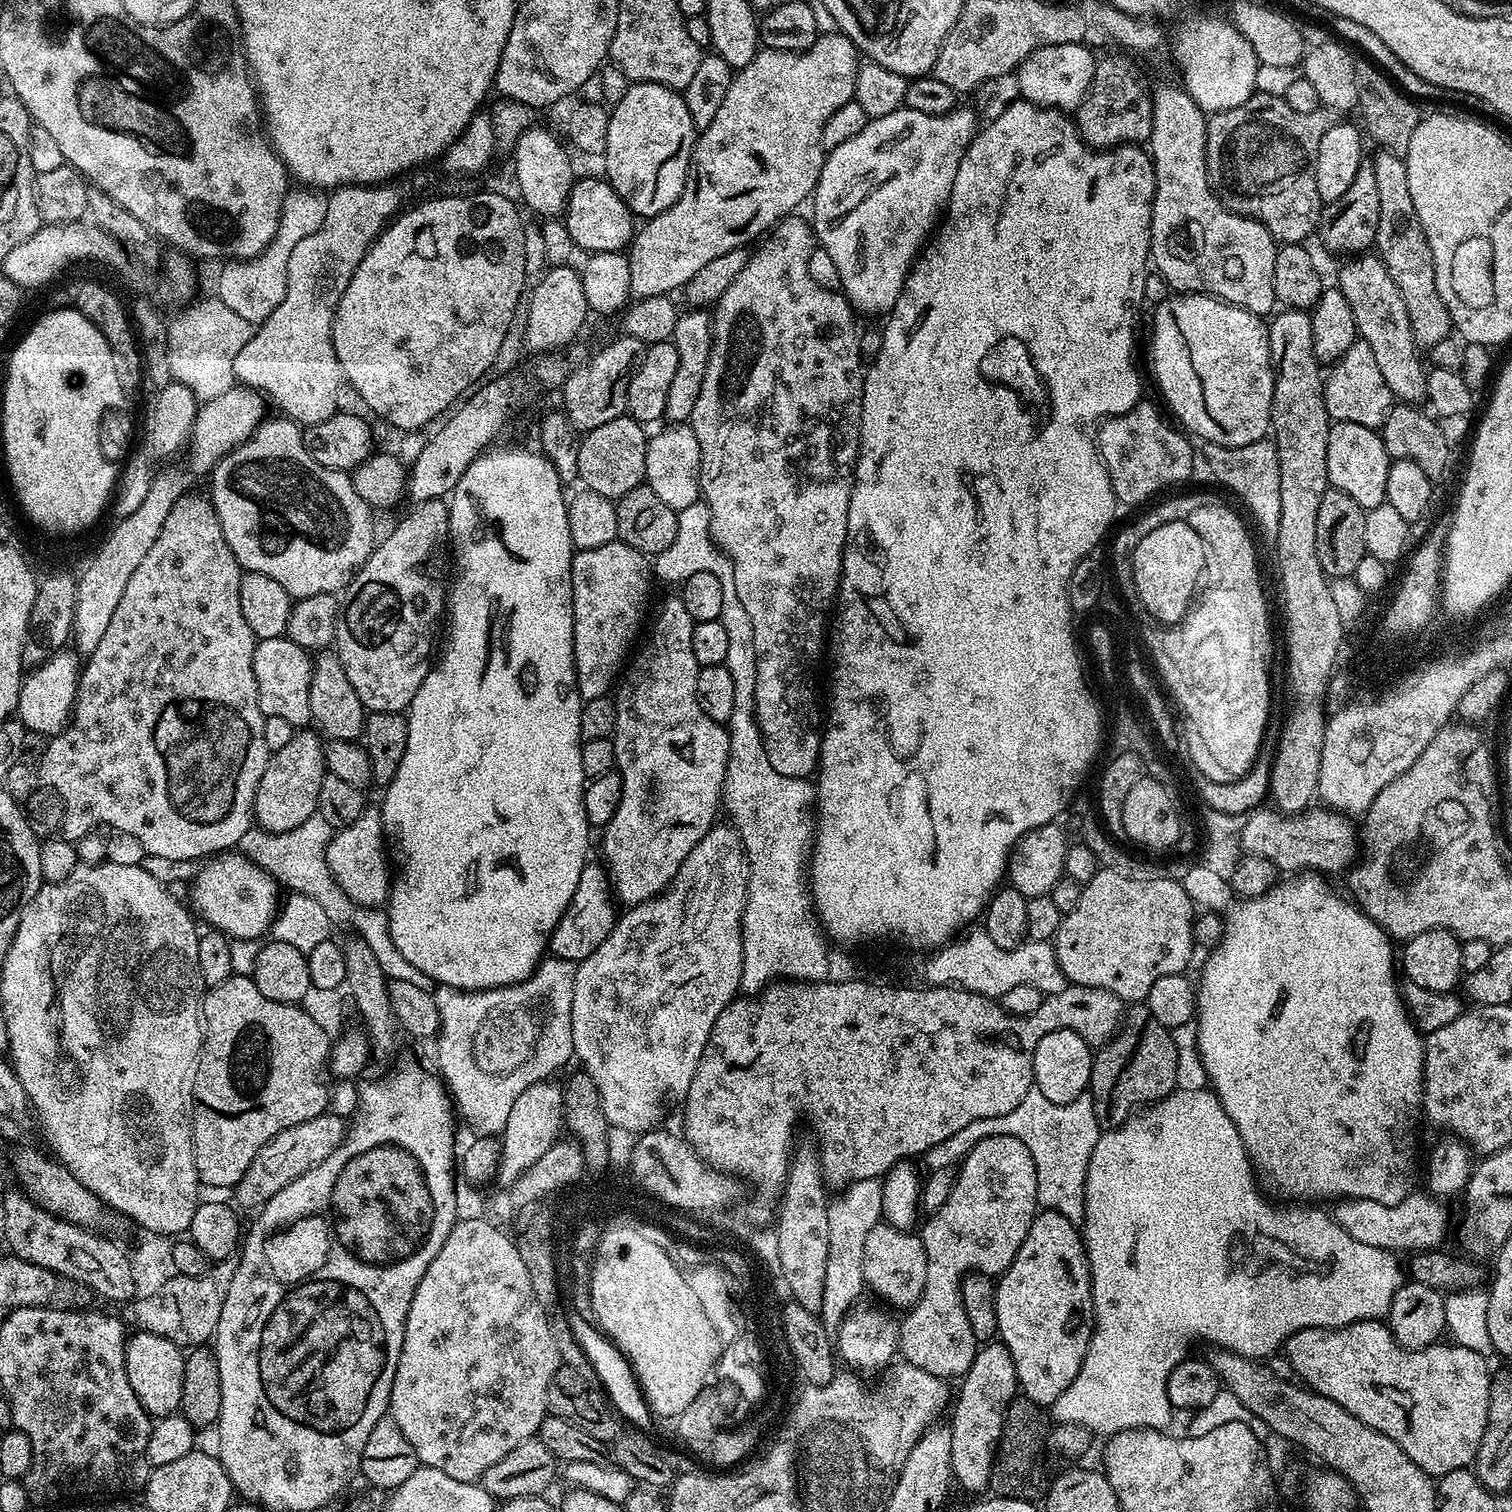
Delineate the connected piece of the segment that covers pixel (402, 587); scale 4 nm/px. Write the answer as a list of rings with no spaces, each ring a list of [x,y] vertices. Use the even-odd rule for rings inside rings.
[[[443,499],[425,500],[422,506],[408,512],[392,528],[384,541],[377,543],[368,561],[356,571],[343,589],[340,617],[336,627],[334,651],[339,656],[354,686],[354,694],[368,712],[404,712],[411,708],[418,686],[434,667],[432,643],[436,640],[436,623],[446,612],[446,576],[444,559],[450,556],[448,505]]]

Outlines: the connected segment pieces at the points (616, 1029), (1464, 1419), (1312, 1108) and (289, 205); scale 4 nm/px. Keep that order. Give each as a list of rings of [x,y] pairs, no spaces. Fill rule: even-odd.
[[[717,822],[686,854],[678,874],[672,883],[651,900],[644,900],[640,904],[631,905],[628,912],[617,919],[614,930],[606,934],[606,942],[590,954],[590,958],[579,961],[576,964],[574,974],[574,1006],[570,1014],[570,1030],[572,1031],[571,1051],[580,1059],[579,1067],[590,1078],[594,1078],[594,1086],[598,1086],[598,1094],[602,1098],[602,1110],[606,1114],[609,1125],[613,1128],[621,1128],[633,1134],[641,1134],[655,1129],[661,1122],[660,1115],[664,1112],[664,1099],[671,1092],[683,1094],[687,1092],[690,1082],[694,1078],[694,1070],[698,1070],[698,1062],[706,1050],[706,1042],[714,1030],[714,1022],[718,1022],[718,1014],[726,1010],[726,1006],[737,999],[741,991],[740,979],[742,978],[742,914],[748,897],[748,857],[744,851],[744,840],[739,831],[731,823]]]
[[[1383,1319],[1359,1320],[1345,1328],[1303,1328],[1282,1345],[1282,1356],[1319,1396],[1338,1402],[1354,1418],[1386,1434],[1427,1476],[1439,1478],[1475,1465],[1478,1446],[1486,1434],[1490,1414],[1493,1373],[1488,1373],[1484,1352],[1463,1348],[1455,1342],[1437,1342],[1429,1348],[1404,1348]]]
[[[1196,864],[1189,870],[1185,876],[1182,876],[1182,883],[1186,894],[1197,905],[1209,904],[1213,913],[1219,914],[1224,921],[1224,934],[1220,937],[1220,943],[1211,949],[1212,952],[1208,956],[1208,961],[1204,964],[1204,969],[1200,972],[1200,984],[1196,988],[1196,1015],[1194,1021],[1197,1024],[1197,1050],[1200,1052],[1202,1066],[1208,1075],[1208,1084],[1211,1091],[1215,1092],[1216,1097],[1220,1100],[1222,1110],[1226,1110],[1226,1114],[1230,1114],[1230,1122],[1234,1122],[1234,1126],[1238,1130],[1238,1134],[1242,1138],[1244,1148],[1248,1151],[1248,1159],[1252,1162],[1252,1167],[1259,1179],[1268,1183],[1267,1191],[1269,1193],[1277,1192],[1280,1198],[1299,1198],[1304,1202],[1324,1202],[1327,1196],[1331,1198],[1351,1198],[1354,1200],[1373,1200],[1374,1202],[1382,1202],[1383,1204],[1397,1204],[1402,1202],[1402,1198],[1406,1198],[1408,1193],[1413,1191],[1412,1171],[1416,1168],[1416,1115],[1419,1117],[1422,1112],[1422,1097],[1424,1094],[1424,1040],[1421,1032],[1418,1031],[1415,1024],[1412,1023],[1411,1016],[1408,1015],[1408,1007],[1404,1005],[1404,997],[1402,995],[1401,985],[1396,985],[1396,976],[1398,980],[1398,960],[1392,956],[1392,947],[1394,941],[1388,933],[1382,930],[1382,926],[1378,926],[1370,917],[1363,912],[1361,908],[1357,908],[1351,899],[1339,896],[1330,885],[1327,884],[1325,877],[1320,874],[1300,874],[1295,878],[1284,878],[1277,883],[1275,888],[1262,894],[1261,896],[1250,896],[1247,898],[1237,898],[1232,890],[1232,885],[1227,879],[1224,880],[1212,868],[1207,868],[1204,864]]]
[[[309,188],[289,191],[283,200],[283,214],[280,215],[280,226],[275,238],[262,255],[245,262],[231,261],[222,266],[224,268],[218,278],[217,299],[254,326],[269,317],[285,298],[292,251],[303,238],[308,238],[324,225],[327,205],[327,197],[319,191]]]

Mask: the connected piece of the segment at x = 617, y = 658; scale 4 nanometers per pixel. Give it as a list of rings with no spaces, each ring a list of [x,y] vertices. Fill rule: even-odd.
[[[620,539],[606,546],[581,548],[573,555],[574,662],[581,701],[608,696],[613,691],[637,643],[636,635],[652,596],[652,580],[654,576],[644,553],[626,546]]]

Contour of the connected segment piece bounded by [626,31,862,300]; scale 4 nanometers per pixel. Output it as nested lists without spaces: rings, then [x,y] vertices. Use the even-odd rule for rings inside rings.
[[[835,31],[817,35],[814,46],[810,46],[804,52],[787,52],[786,50],[761,47],[754,59],[733,75],[730,90],[726,90],[726,99],[723,100],[721,108],[718,109],[718,115],[714,117],[714,122],[710,122],[710,126],[706,126],[706,130],[696,137],[696,145],[692,148],[692,161],[688,163],[688,177],[684,183],[682,194],[674,202],[674,206],[662,210],[662,214],[651,217],[645,223],[648,225],[641,232],[639,229],[633,235],[626,255],[630,262],[630,290],[636,300],[650,298],[652,295],[667,296],[674,293],[675,288],[676,291],[683,289],[684,285],[690,282],[690,278],[694,278],[694,274],[698,274],[698,270],[702,270],[702,266],[714,262],[714,258],[722,258],[722,254],[730,254],[730,250],[751,245],[751,240],[757,239],[756,241],[759,241],[765,233],[775,228],[784,217],[793,215],[797,211],[796,207],[804,199],[805,203],[815,193],[816,183],[822,174],[826,155],[826,149],[822,146],[822,129],[826,127],[826,122],[833,116],[834,110],[846,106],[846,102],[853,99],[855,78],[859,74],[861,65],[861,57],[858,55],[858,50],[850,42],[850,38],[839,31]]]

